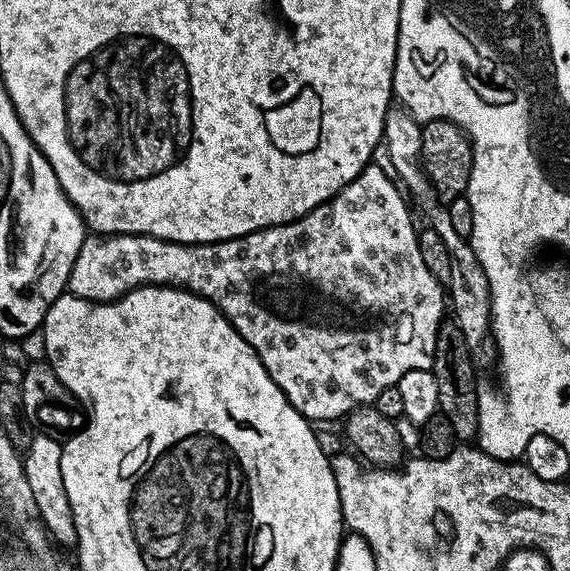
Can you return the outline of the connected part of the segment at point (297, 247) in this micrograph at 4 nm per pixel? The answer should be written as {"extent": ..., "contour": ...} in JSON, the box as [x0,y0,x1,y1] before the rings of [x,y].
{"extent":[67,161,445,420],"contour":[[[375,161],[368,163],[366,169],[356,179],[349,181],[349,185],[345,185],[345,189],[338,191],[329,202],[313,209],[308,215],[303,215],[291,223],[278,223],[276,227],[263,227],[260,231],[254,231],[236,239],[226,239],[220,243],[170,243],[148,235],[88,234],[81,245],[81,253],[77,253],[77,261],[73,261],[67,291],[85,301],[94,303],[111,303],[138,287],[182,287],[185,291],[192,291],[193,294],[200,295],[202,299],[208,299],[229,320],[233,329],[241,333],[243,340],[257,353],[261,365],[265,365],[269,377],[273,377],[273,381],[283,390],[288,401],[307,420],[339,418],[342,420],[355,408],[374,404],[378,394],[383,389],[399,384],[405,373],[432,370],[438,327],[445,320],[445,314],[443,314],[445,287],[437,277],[433,277],[433,273],[429,273],[429,269],[425,269],[425,261],[421,257],[419,248],[417,226],[415,227],[414,221],[411,220],[412,208],[400,184],[386,170],[383,172],[377,163]]]}

